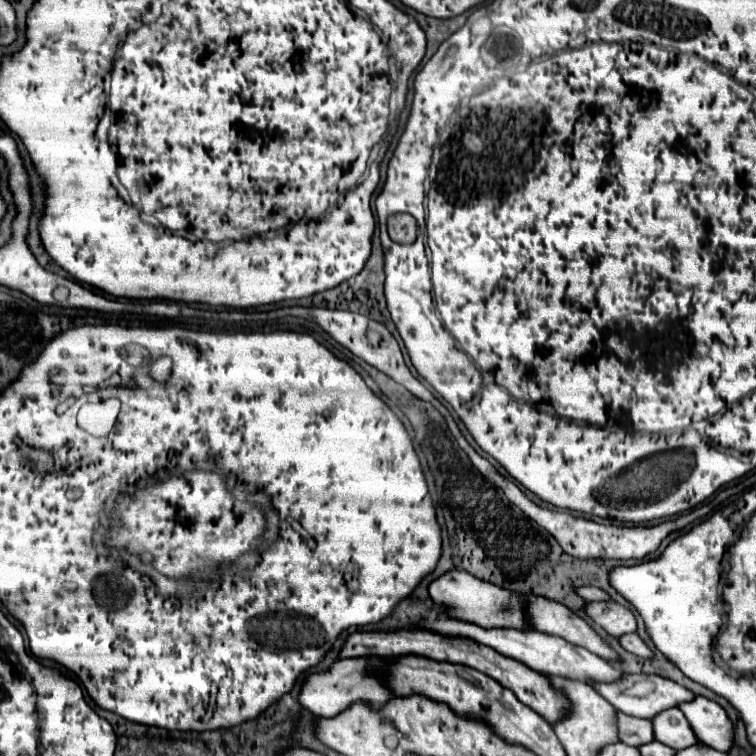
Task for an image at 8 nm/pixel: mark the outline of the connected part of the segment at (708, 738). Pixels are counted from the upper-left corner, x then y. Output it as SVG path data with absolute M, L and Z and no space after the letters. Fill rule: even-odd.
M694 696L694 700L678 704L678 708L686 716L698 742L720 752L728 750L728 744L732 744L732 724L722 706L704 696Z

